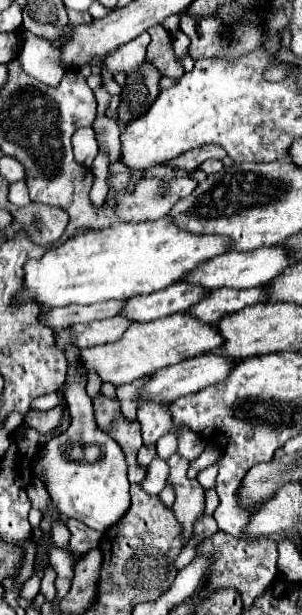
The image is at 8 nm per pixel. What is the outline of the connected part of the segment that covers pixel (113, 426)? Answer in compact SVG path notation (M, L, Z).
M99 394L95 398L95 420L97 420L99 430L107 432L113 440L119 442L119 446L123 448L123 452L127 456L129 482L139 484L147 472L147 468L137 466L137 458L135 458L139 448L141 448L139 424L125 420L119 412L119 400L105 398L103 394Z

